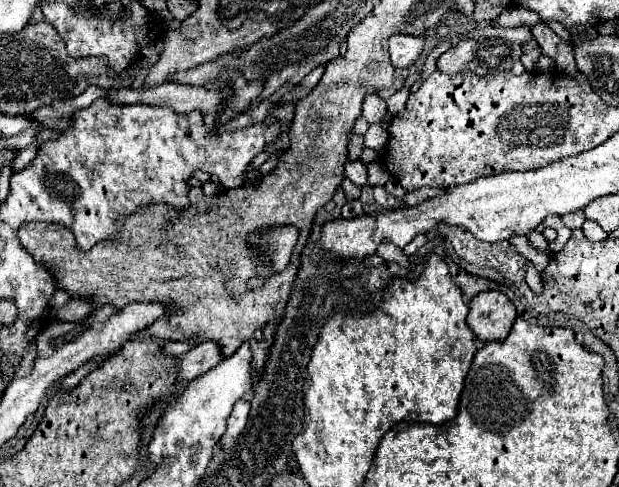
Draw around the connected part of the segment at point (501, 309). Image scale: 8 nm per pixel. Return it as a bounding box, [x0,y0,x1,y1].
[467,291,515,341]

